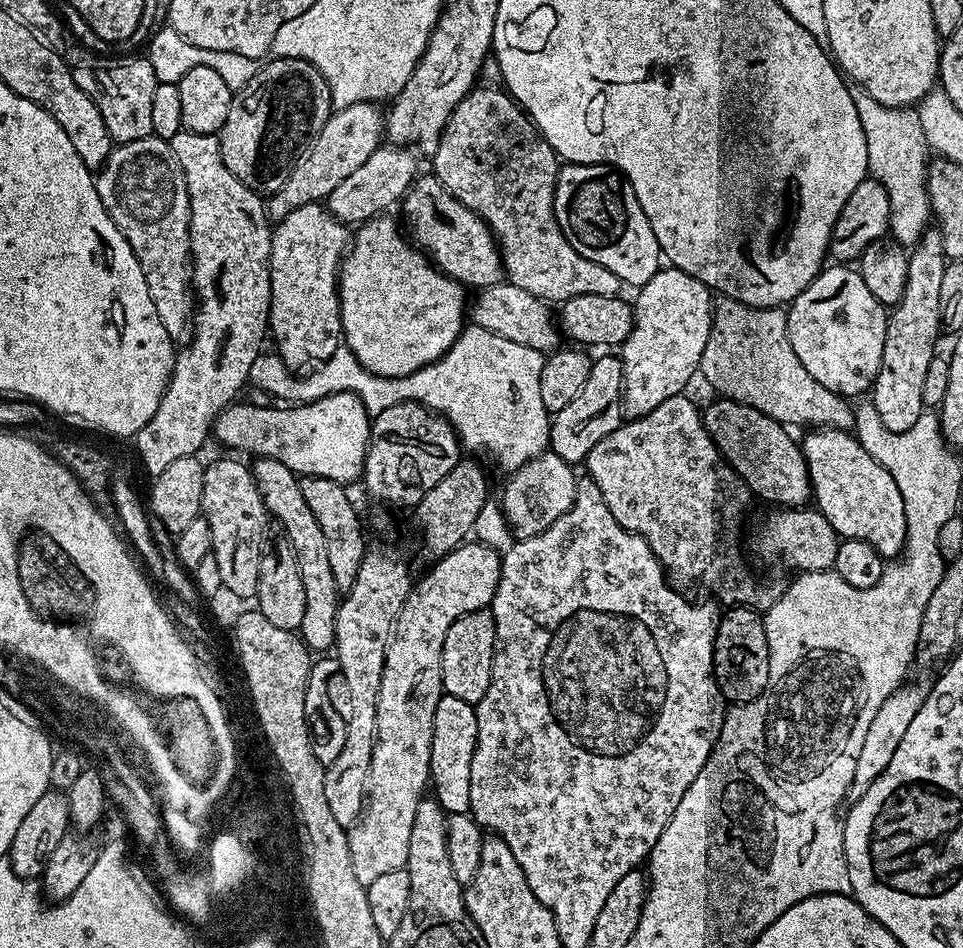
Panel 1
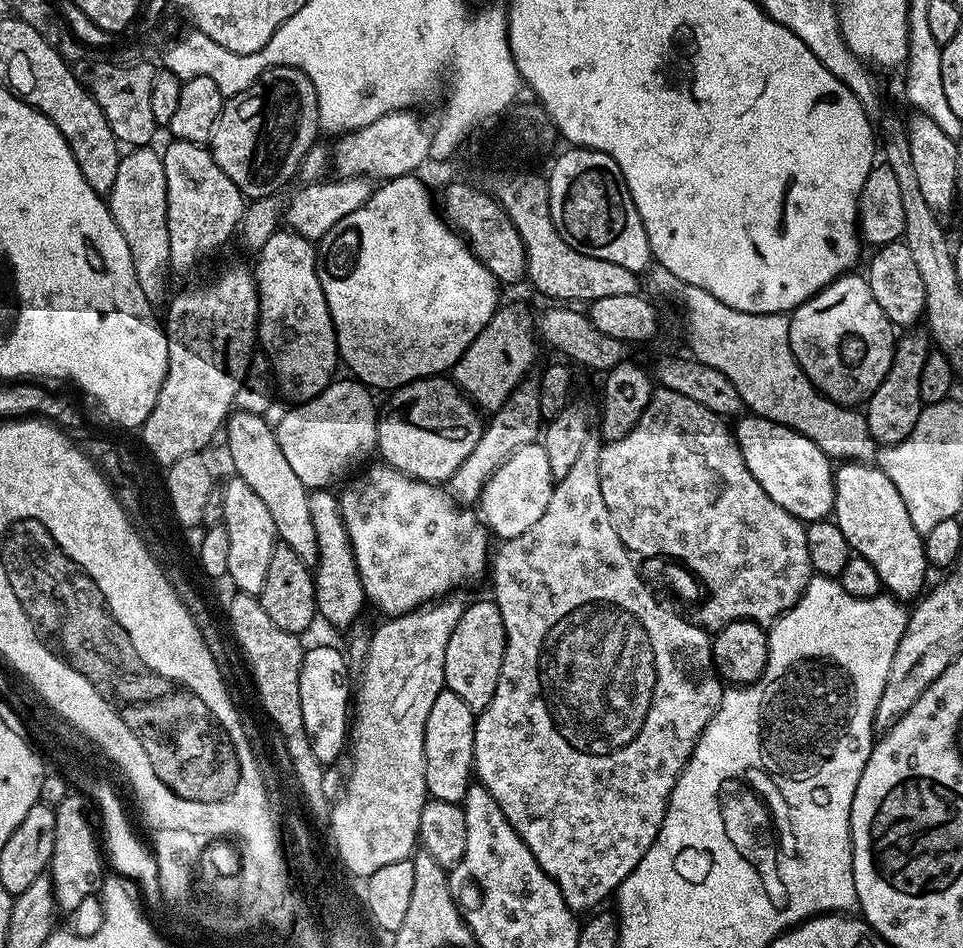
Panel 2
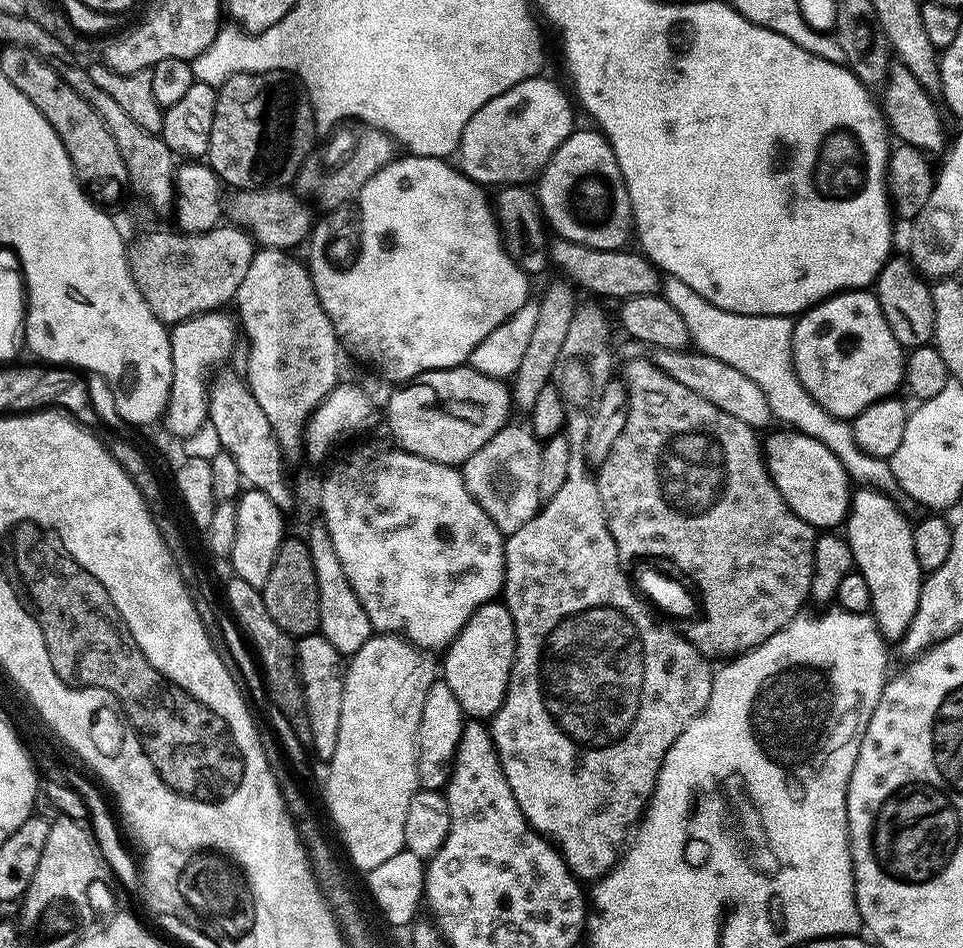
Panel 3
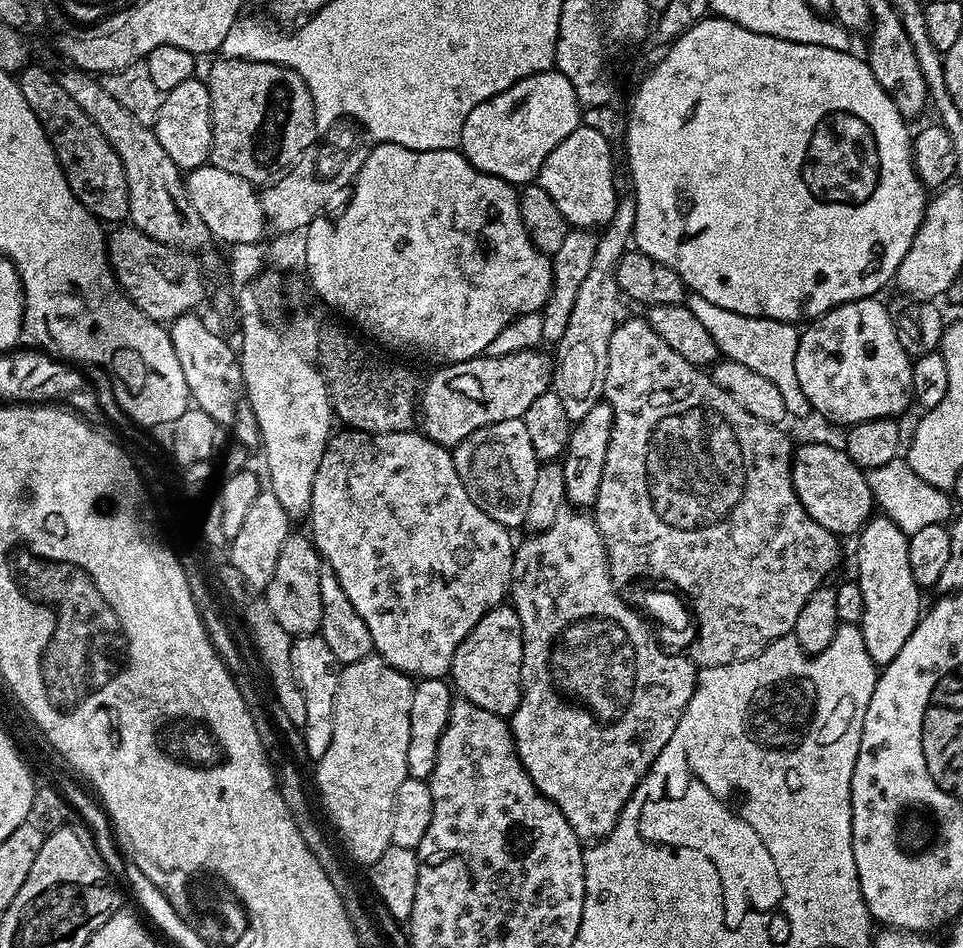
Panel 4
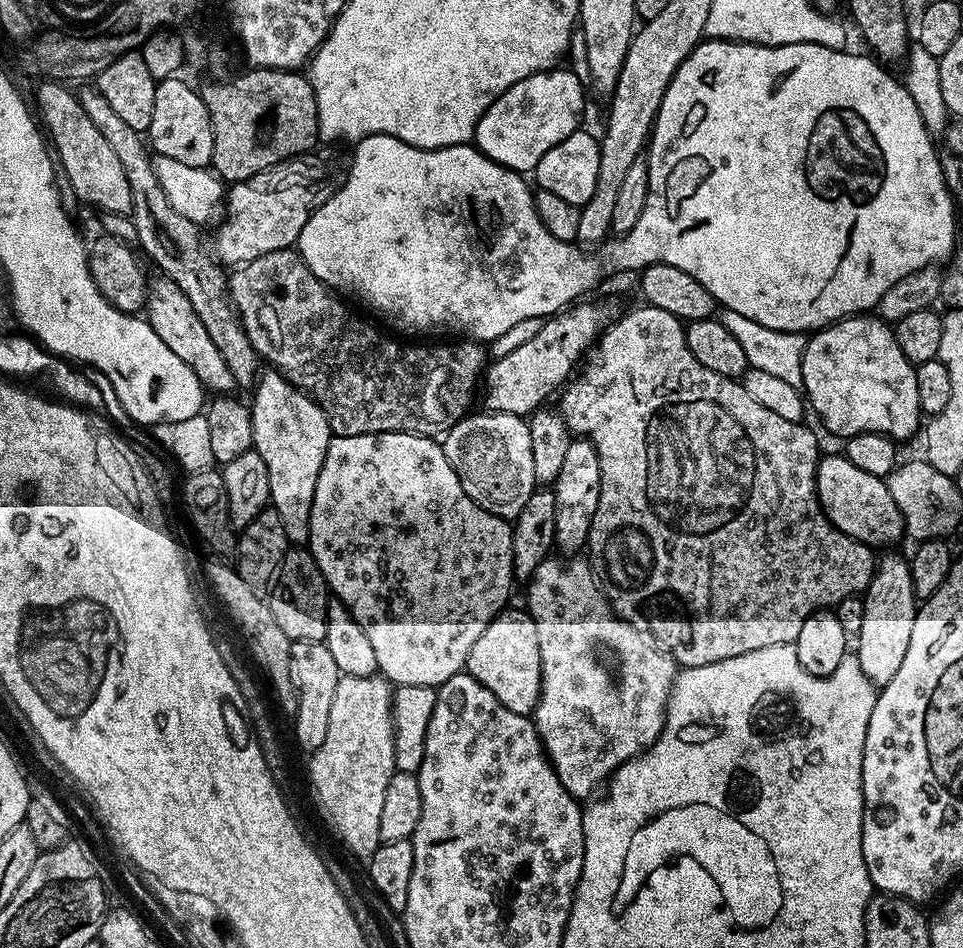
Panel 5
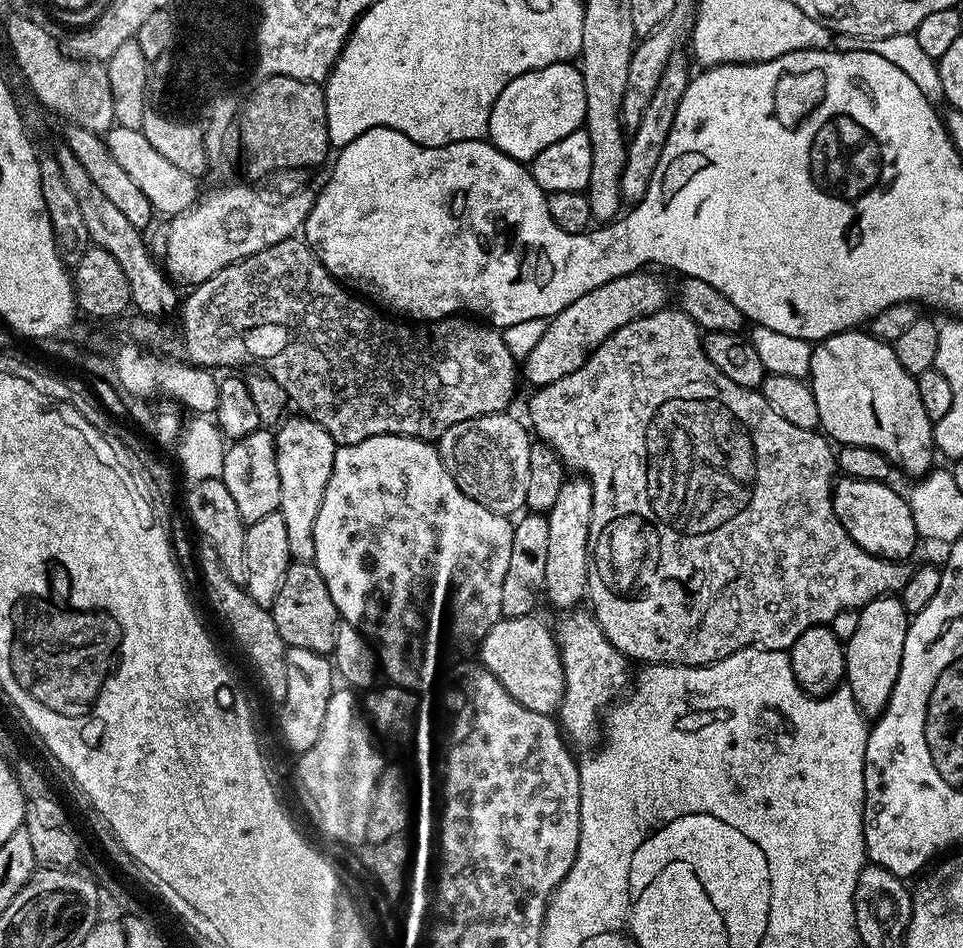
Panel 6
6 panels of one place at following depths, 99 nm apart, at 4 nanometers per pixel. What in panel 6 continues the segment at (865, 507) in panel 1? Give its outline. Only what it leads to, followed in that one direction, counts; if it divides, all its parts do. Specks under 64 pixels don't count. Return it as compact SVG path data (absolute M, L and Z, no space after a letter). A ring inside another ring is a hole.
M896 596L878 598L859 609L859 614L854 636L844 646L844 675L846 686L854 694L854 702L860 711L865 717L875 718L884 713L884 708L890 702L890 694L898 682L910 617L904 609L904 603Z

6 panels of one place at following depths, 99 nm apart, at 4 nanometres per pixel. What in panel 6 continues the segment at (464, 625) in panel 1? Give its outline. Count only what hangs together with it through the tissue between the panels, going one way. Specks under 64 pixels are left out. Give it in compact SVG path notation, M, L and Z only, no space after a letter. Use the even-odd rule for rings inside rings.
M533 614L500 619L480 641L478 660L502 682L506 694L510 694L514 702L522 702L522 706L534 710L534 714L552 716L559 713L560 699L564 696L564 671L553 629L547 628L538 617Z

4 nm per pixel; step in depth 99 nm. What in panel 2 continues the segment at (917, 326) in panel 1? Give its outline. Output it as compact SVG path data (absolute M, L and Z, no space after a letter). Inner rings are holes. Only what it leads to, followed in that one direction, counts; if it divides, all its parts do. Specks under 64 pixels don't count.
M908 330L897 339L894 358L888 364L886 378L880 380L878 390L874 390L874 394L866 401L863 414L866 418L866 426L872 437L876 439L877 445L897 444L910 438L914 426L918 426L921 410L926 406L922 402L920 382L922 362L926 362L928 357L930 340L923 331L921 332L920 330Z

